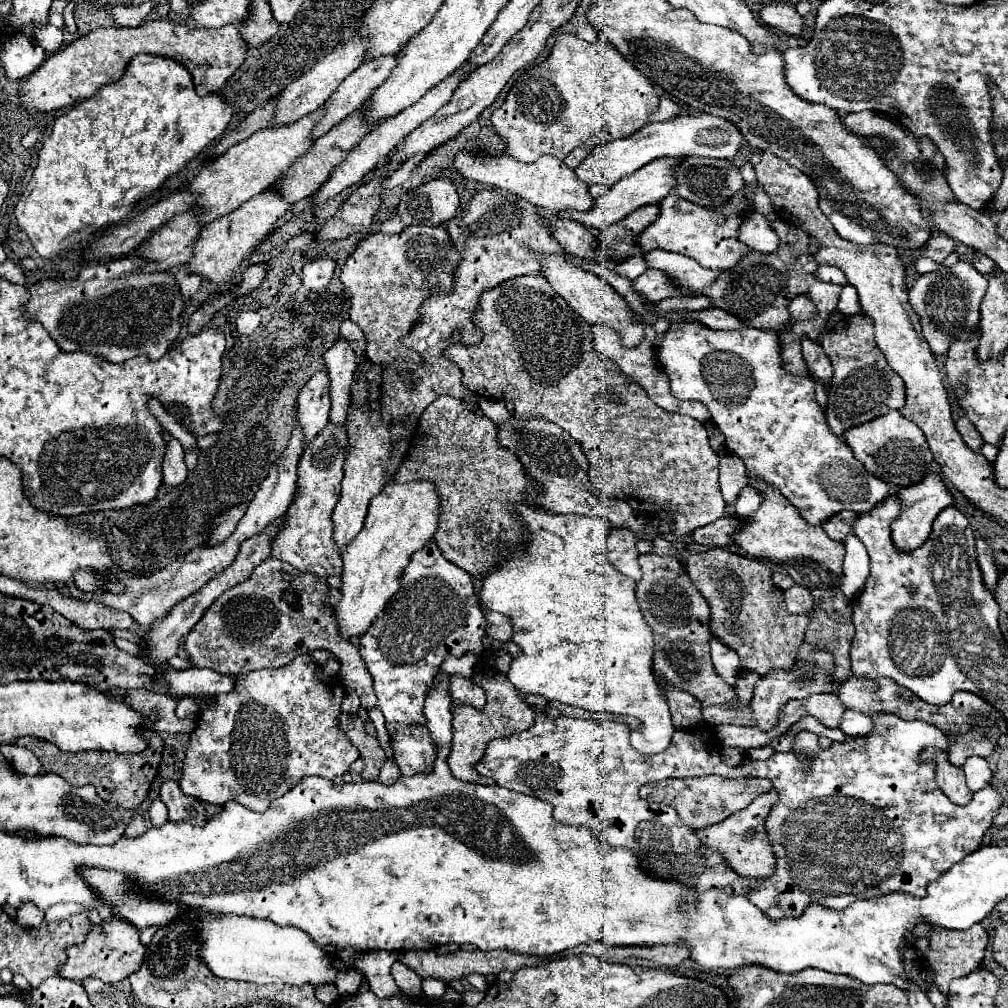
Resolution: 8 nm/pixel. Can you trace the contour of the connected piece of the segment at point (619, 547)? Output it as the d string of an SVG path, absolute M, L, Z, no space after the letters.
M613 528L607 538L611 564L621 574L625 574L637 582L641 578L641 570L637 564L639 554L635 550L635 542L637 542L637 538L631 534L631 530L625 530L625 528Z

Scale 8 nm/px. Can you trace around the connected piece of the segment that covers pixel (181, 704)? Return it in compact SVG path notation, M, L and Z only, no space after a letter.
M185 696L185 698L181 698L181 700L177 702L175 714L177 714L177 718L187 718L187 716L199 714L199 710L201 710L199 700L197 700L195 696Z

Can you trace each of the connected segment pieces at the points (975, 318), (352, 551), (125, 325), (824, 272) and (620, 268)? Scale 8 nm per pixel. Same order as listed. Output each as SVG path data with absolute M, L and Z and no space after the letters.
M959 260L955 266L939 266L935 272L921 274L909 288L909 304L919 314L925 340L935 356L947 354L951 340L967 340L979 326L979 304L987 290L987 278L971 262Z
M431 480L397 482L385 484L369 504L363 530L343 552L343 574L341 574L341 602L335 608L341 638L361 636L367 632L371 622L383 614L389 598L399 590L399 574L411 562L411 556L425 548L439 528L439 494Z
M137 256L87 264L71 280L39 280L29 286L29 302L25 306L27 316L39 320L51 338L63 350L81 350L95 354L111 362L123 362L133 356L145 354L149 360L159 360L177 344L181 332L181 314L187 306L187 298L179 292L177 278L169 272L143 272L147 262Z
M819 266L817 268L817 272L815 272L815 278L817 280L821 280L821 282L829 282L829 284L847 284L847 278L845 278L845 274L841 272L841 270L837 270L837 268L833 268L833 266Z
M640 255L629 257L627 260L613 267L613 271L633 280L647 269L644 258Z

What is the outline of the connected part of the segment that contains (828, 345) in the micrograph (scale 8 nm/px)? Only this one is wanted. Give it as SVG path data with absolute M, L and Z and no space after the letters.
M855 314L855 316L845 316L843 322L839 322L839 326L833 326L829 332L823 334L821 338L821 346L825 350L825 354L831 360L833 366L833 378L831 384L827 388L827 410L825 410L825 420L829 430L841 438L845 434L845 430L865 424L877 416L887 414L889 410L901 410L905 406L905 386L903 380L899 378L899 374L895 374L895 370L891 366L887 366L885 362L885 354L879 350L879 346L875 344L875 334L873 334L873 318L867 314Z

